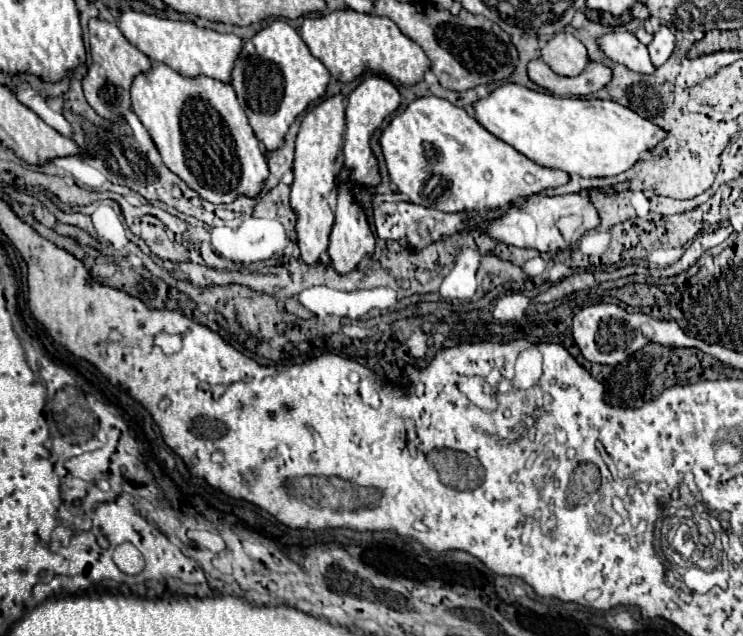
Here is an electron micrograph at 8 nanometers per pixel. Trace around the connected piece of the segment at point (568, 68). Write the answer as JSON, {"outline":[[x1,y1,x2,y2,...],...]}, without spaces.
{"outline":[[556,33,542,49,544,63,558,75,576,77,588,65,588,53,572,33]]}

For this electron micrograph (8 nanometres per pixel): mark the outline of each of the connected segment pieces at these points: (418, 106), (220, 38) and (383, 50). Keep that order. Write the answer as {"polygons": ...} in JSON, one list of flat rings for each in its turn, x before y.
{"polygons":[[[440,97,412,101,406,111,390,121,380,143,396,189,408,195,412,203,438,207,444,213,500,209,520,197,530,197,570,181,566,171,536,165,512,145,486,131,462,107]],[[126,9,120,15,118,27,124,33,124,37,138,51,142,51,150,61,164,63,184,77,206,75,206,77,218,79,222,83,230,83,232,67,234,67,236,55,240,55,240,47,242,47,242,39,232,35,232,33,216,33,212,29,196,27,190,21,160,19,156,15,136,13,136,11,130,11,130,9]],[[352,9,334,11,320,17,306,17,300,35,310,53,320,59,330,75,342,83,352,83,362,73,370,71,386,75,388,79,394,79,402,85,416,85,430,69,430,59,426,57,426,53,412,39,408,39,388,17,364,15]]]}

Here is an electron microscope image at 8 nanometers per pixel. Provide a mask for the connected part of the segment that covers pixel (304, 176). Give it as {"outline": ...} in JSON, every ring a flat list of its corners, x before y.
{"outline":[[334,95,302,119,296,137,296,157,294,157,294,183,290,193,290,205,296,213,296,243,302,253,302,261,312,265,318,263,320,253,328,249,328,237,334,223,334,213,328,205,328,193,336,187,336,159,344,141,344,103,346,97]]}

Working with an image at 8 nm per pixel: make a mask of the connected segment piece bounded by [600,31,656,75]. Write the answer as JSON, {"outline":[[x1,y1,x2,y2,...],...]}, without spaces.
{"outline":[[618,31,618,33,610,33,604,35,600,39,600,47,602,51,616,63,626,65,628,69,642,73,642,75,650,75,656,71,656,67,650,61,648,55,648,47,642,45,634,33,628,31]]}

